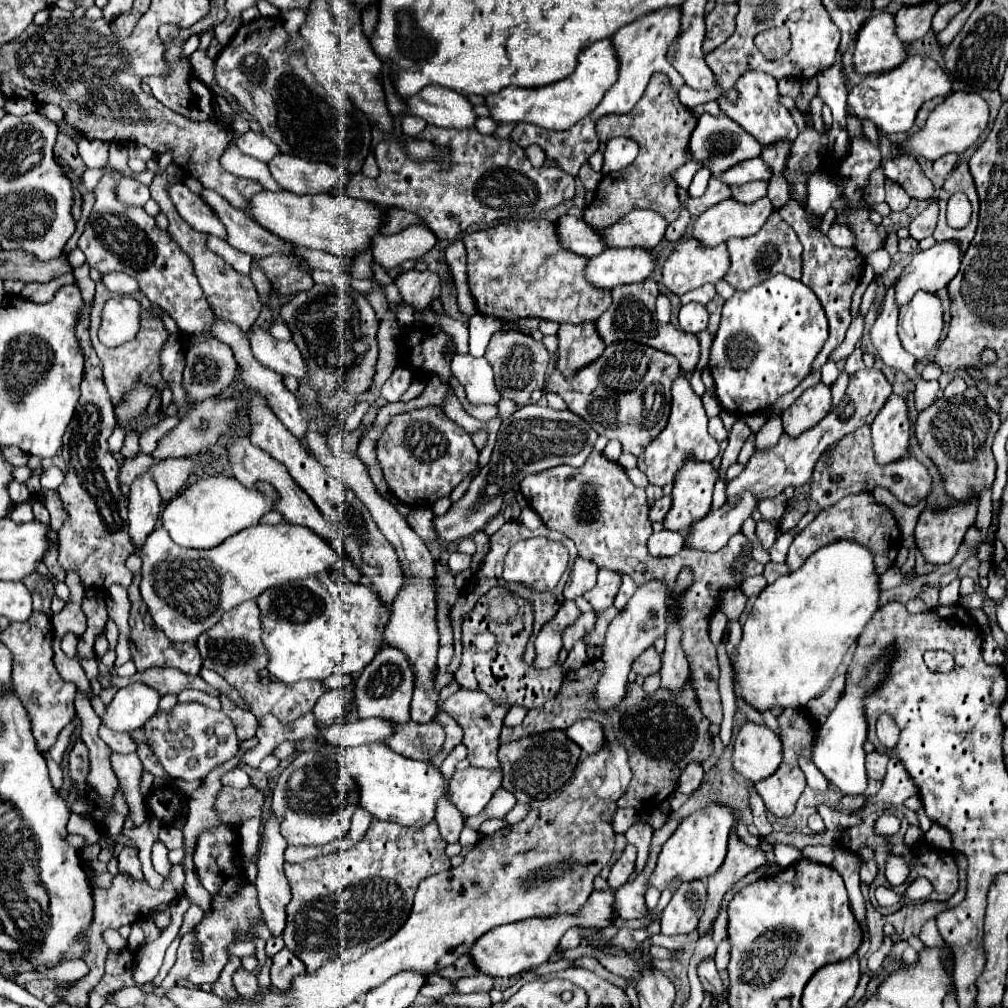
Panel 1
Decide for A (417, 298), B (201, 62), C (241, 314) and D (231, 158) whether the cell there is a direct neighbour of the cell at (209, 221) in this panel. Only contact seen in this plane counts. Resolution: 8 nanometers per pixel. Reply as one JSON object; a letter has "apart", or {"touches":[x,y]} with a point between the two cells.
{"A":"apart","B":"apart","C":{"touches":[178,211]},"D":"apart"}

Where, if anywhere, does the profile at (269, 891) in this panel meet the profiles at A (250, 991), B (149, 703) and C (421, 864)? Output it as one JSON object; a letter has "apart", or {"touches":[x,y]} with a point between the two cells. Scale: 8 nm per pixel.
{"A":"apart","B":"apart","C":{"touches":[288,903]}}

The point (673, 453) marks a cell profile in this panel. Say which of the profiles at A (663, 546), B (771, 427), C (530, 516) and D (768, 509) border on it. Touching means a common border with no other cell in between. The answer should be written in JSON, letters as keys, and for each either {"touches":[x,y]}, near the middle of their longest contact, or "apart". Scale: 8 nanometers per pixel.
{"A":"apart","B":"apart","C":"apart","D":"apart"}

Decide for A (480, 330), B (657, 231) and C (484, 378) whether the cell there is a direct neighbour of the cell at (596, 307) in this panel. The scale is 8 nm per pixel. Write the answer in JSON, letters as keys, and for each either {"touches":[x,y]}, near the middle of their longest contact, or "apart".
{"A":{"touches":[491,315]},"B":"apart","C":"apart"}

